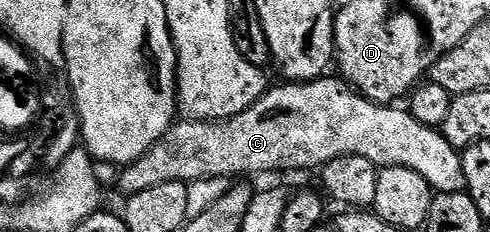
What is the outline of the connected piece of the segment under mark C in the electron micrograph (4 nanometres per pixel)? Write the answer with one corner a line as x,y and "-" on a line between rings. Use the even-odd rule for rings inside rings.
324,77
322,79
314,79
311,83
288,83
284,82
283,87
275,87
268,90
261,98
256,99
255,103
249,109
245,109
241,113
237,113
232,119
221,119
218,121
179,121
170,127
161,137
161,141
157,141
157,145
153,145
153,149
149,149
149,153
145,153
136,163
128,163
122,168
123,176
119,179
119,187
124,191
124,196
130,197
141,193
145,189
153,189
153,185
165,185
166,183
186,183
188,185
195,183
198,179
230,179
234,180
235,175
243,175
239,177
251,177
247,175
263,175
266,171
311,171
314,169
322,169
325,164
334,159
340,159
346,155
356,155
363,157
369,161
373,161
376,168
385,167
404,167
405,169
413,169
413,173
421,173
421,177
425,177
425,181
431,186
432,192
448,195
454,191
463,191
465,187
465,173
463,172
462,154
453,146
449,145
442,130
434,127
426,127
421,125
421,121
417,121
411,115
410,110
399,108
399,105
380,105
370,103
364,99
362,95
356,93
352,88
343,82
342,78

